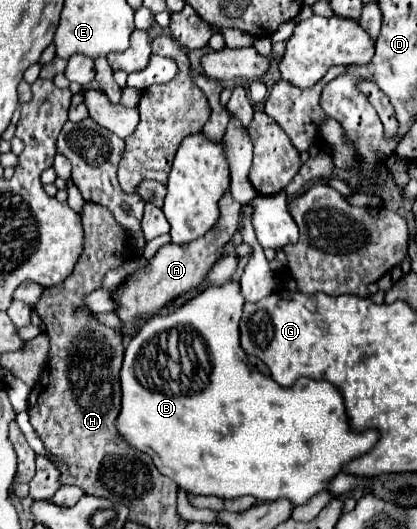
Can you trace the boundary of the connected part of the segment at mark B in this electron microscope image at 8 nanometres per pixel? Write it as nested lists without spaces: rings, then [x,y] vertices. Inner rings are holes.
[[[227,281],[219,287],[207,287],[195,299],[183,303],[169,315],[149,319],[125,349],[121,369],[121,413],[117,427],[131,447],[147,453],[163,475],[169,475],[179,487],[193,495],[215,495],[235,499],[253,495],[259,501],[289,499],[293,505],[305,505],[311,497],[327,491],[331,479],[343,471],[343,465],[365,455],[379,441],[377,429],[361,433],[351,431],[341,391],[323,379],[301,377],[295,387],[281,387],[269,375],[247,365],[239,343],[239,321],[243,309],[239,283]],[[185,335],[201,335],[211,369],[205,371],[195,361]],[[169,367],[181,367],[181,377],[171,377]]]

